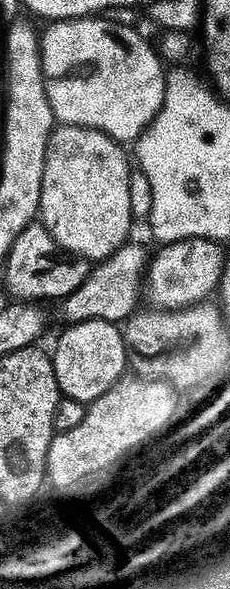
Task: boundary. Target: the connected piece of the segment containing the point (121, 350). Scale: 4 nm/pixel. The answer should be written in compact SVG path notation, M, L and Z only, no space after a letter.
M104 319L76 323L66 330L53 350L57 385L66 398L90 405L109 393L128 374L126 337L116 324Z

